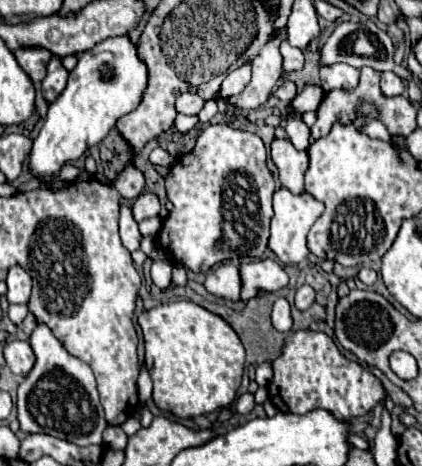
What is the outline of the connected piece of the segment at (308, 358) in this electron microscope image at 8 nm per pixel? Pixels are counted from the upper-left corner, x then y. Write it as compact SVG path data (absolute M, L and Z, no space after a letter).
M296 331L286 337L282 355L272 361L273 378L268 384L270 395L280 396L280 407L290 413L306 415L316 409L332 413L338 421L362 417L384 401L386 389L370 369L346 359L326 333Z

